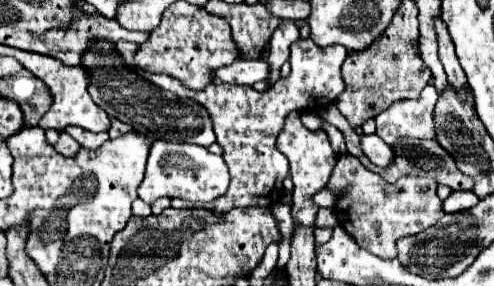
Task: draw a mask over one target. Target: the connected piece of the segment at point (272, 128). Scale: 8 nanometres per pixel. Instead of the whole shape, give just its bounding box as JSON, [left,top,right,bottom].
[139,39,347,213]

